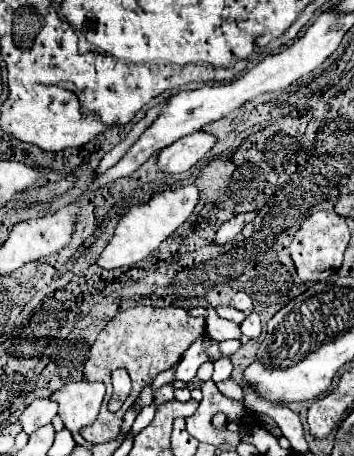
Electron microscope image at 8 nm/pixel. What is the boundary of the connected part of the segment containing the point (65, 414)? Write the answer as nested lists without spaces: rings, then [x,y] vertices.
[[[68,383],[50,397],[58,403],[58,415],[64,421],[64,427],[70,431],[82,431],[90,427],[100,411],[104,399],[104,385],[102,383]]]

